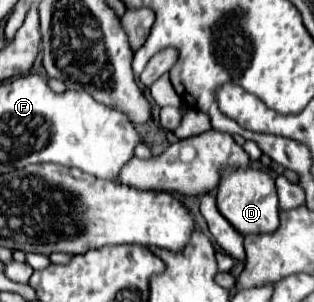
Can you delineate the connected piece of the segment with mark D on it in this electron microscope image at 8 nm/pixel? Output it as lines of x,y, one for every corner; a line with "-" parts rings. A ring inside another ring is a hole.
244,168
244,170
226,170
222,174
222,182
216,192
216,204
218,212
238,230
242,236
248,234
272,234
278,228
278,194
274,180
254,168
-
238,172
238,180
236,174

